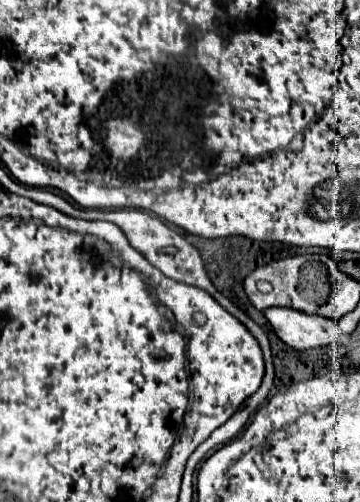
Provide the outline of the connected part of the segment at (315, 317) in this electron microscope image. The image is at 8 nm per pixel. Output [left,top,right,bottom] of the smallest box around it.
[265,306,341,350]

